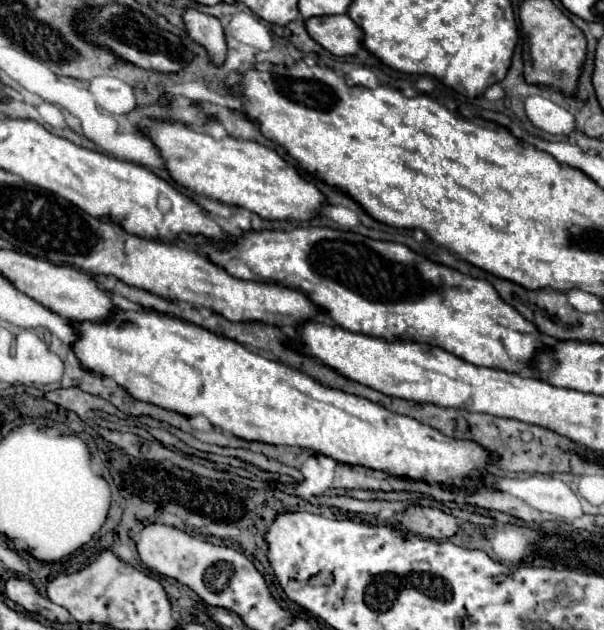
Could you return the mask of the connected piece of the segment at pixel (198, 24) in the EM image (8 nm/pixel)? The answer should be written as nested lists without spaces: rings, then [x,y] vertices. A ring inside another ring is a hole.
[[[186,8],[184,24],[186,24],[190,38],[202,44],[216,64],[222,64],[226,58],[226,40],[224,40],[224,28],[220,20],[196,8]]]

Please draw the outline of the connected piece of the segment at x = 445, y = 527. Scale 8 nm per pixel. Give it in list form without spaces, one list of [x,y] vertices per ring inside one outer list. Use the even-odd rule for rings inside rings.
[[[408,506],[400,516],[400,524],[424,538],[434,538],[434,540],[448,540],[458,532],[456,518],[442,512],[440,508],[430,508],[430,506]]]

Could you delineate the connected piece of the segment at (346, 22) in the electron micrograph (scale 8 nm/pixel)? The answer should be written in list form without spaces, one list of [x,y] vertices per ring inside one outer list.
[[[346,14],[306,20],[310,36],[336,56],[352,56],[362,48],[362,28]]]

